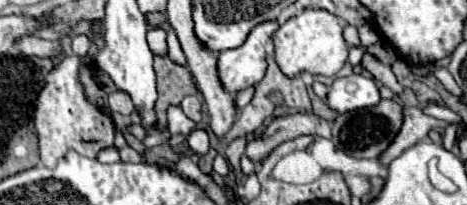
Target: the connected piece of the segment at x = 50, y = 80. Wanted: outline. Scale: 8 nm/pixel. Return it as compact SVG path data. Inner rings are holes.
M66 56L46 78L46 86L38 94L34 126L40 138L40 158L48 168L56 166L56 160L70 148L86 158L96 158L102 148L114 146L114 122L110 116L92 106L78 82L78 58Z

